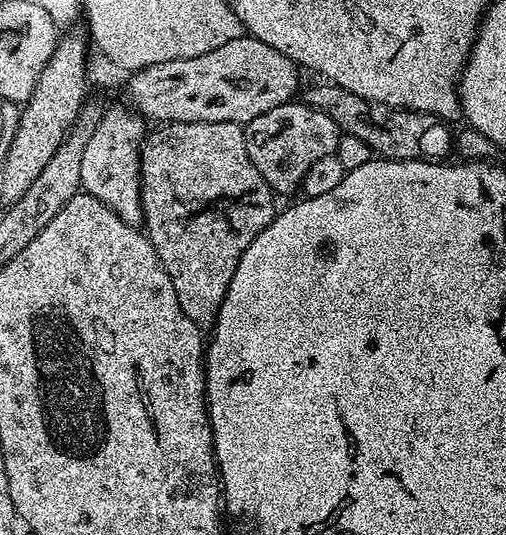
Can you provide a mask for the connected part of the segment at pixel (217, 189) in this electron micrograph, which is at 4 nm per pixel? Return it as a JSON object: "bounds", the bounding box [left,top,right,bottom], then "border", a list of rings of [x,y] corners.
{"bounds":[139,122,277,330],"border":[[[189,122],[188,124],[163,124],[160,132],[155,132],[143,141],[143,150],[139,154],[139,193],[143,203],[143,224],[145,235],[150,240],[153,250],[157,250],[157,258],[161,258],[161,266],[169,274],[169,282],[173,282],[173,290],[177,290],[177,302],[181,302],[181,310],[193,318],[200,328],[207,330],[212,327],[219,313],[219,303],[229,290],[229,282],[233,282],[233,274],[237,270],[237,262],[241,262],[241,254],[249,250],[253,238],[270,226],[277,215],[275,208],[276,193],[261,178],[261,174],[249,158],[249,150],[245,150],[245,134],[243,128],[233,122]]]}

